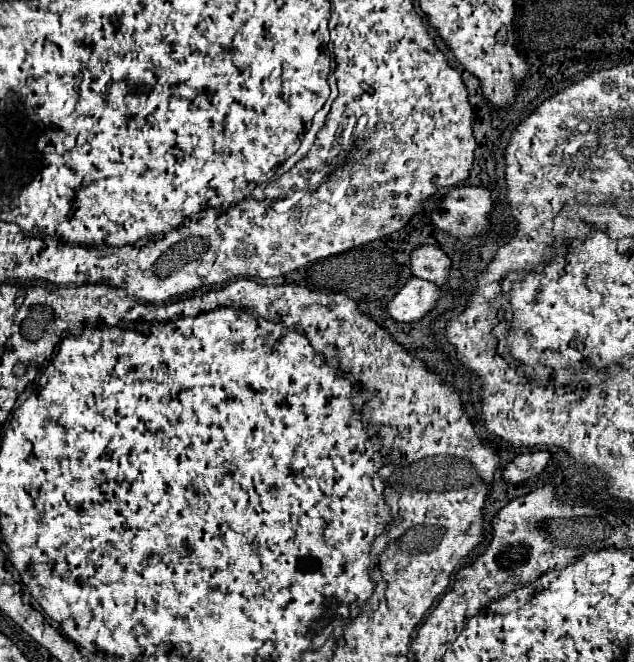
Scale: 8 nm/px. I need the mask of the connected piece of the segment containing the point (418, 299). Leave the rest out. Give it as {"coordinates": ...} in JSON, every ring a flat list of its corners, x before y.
{"coordinates":[[412,277,388,303,388,311,400,323,416,323,436,307,440,295,442,291,434,283]]}

